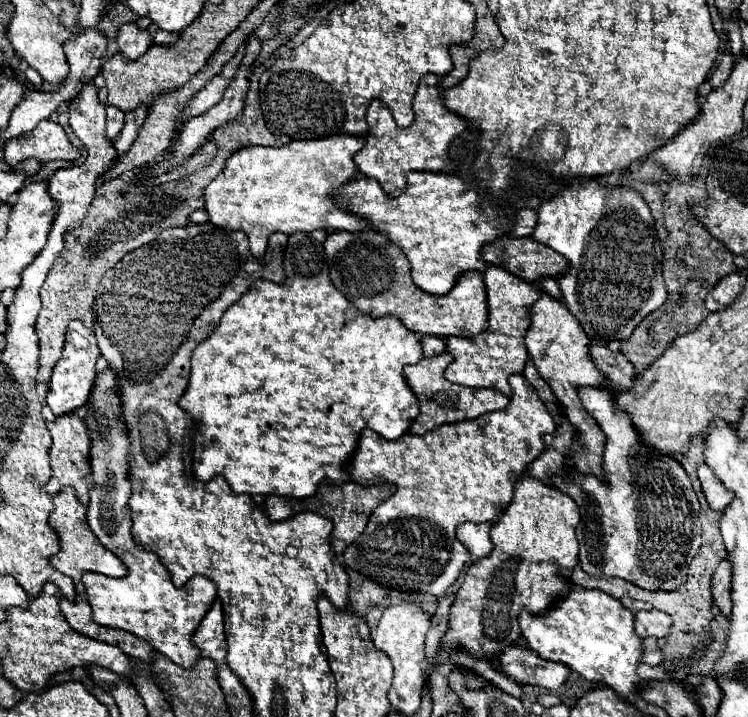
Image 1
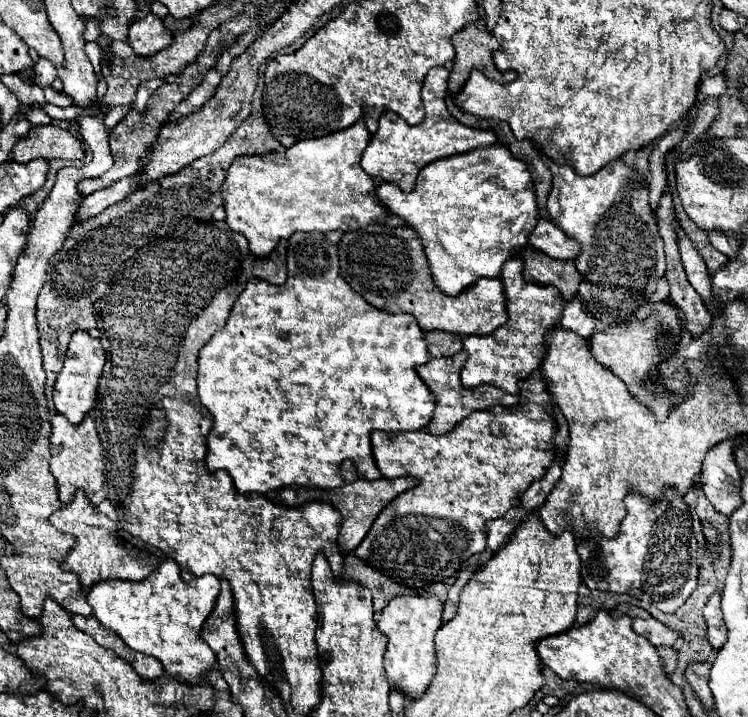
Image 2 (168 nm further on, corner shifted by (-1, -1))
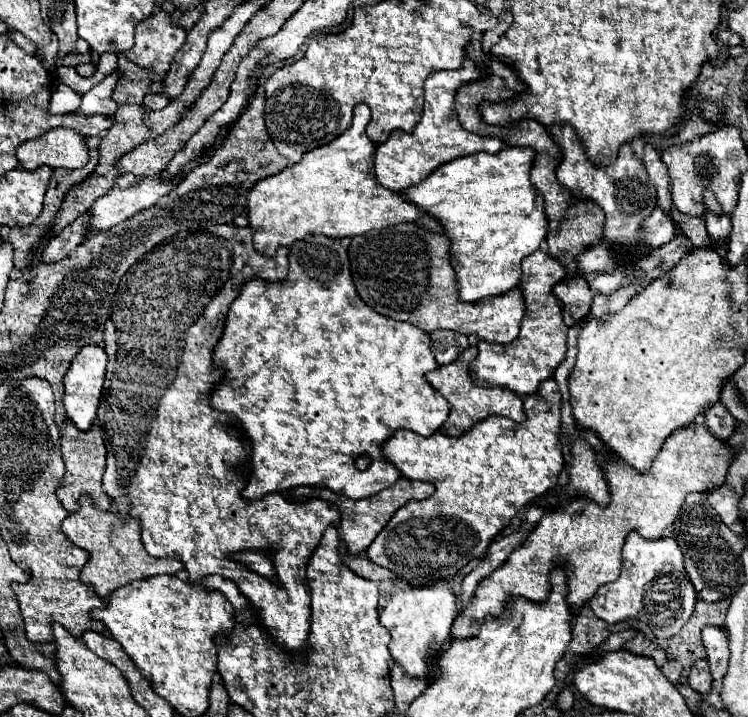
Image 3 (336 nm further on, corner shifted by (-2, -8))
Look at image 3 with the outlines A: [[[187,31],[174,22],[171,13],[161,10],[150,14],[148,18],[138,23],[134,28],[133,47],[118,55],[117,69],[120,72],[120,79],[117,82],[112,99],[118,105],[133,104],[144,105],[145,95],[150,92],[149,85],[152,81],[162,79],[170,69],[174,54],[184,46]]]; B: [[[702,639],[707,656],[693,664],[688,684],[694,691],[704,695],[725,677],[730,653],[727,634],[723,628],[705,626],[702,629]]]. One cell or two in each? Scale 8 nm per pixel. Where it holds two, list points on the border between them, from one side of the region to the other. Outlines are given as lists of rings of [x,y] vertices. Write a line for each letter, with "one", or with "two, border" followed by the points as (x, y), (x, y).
A: two, border (123, 54), (137, 66), (151, 70), (158, 78)
B: two, border (705, 657), (709, 675), (714, 684)

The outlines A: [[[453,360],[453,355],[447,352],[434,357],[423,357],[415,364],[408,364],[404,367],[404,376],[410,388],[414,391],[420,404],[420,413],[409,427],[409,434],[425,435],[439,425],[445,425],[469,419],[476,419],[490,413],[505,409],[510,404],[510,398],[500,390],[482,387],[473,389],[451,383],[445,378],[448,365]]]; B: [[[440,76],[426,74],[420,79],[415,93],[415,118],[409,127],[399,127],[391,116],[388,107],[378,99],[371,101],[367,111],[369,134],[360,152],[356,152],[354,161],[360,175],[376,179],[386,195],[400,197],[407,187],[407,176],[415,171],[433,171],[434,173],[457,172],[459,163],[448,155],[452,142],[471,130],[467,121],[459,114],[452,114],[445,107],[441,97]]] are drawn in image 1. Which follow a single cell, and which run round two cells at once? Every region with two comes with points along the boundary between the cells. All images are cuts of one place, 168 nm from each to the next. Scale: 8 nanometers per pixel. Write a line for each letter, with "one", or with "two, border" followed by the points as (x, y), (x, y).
A: one
B: one

